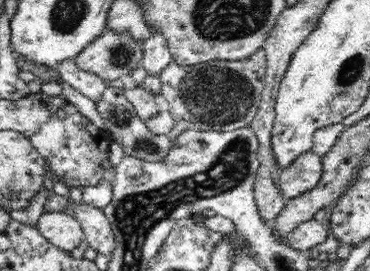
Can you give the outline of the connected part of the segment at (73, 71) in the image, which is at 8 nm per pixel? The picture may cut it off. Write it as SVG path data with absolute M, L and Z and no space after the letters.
M76 56L62 60L57 67L60 78L70 85L71 90L78 90L86 98L98 103L102 99L106 87L106 82L94 72L84 72L80 66L76 65Z

